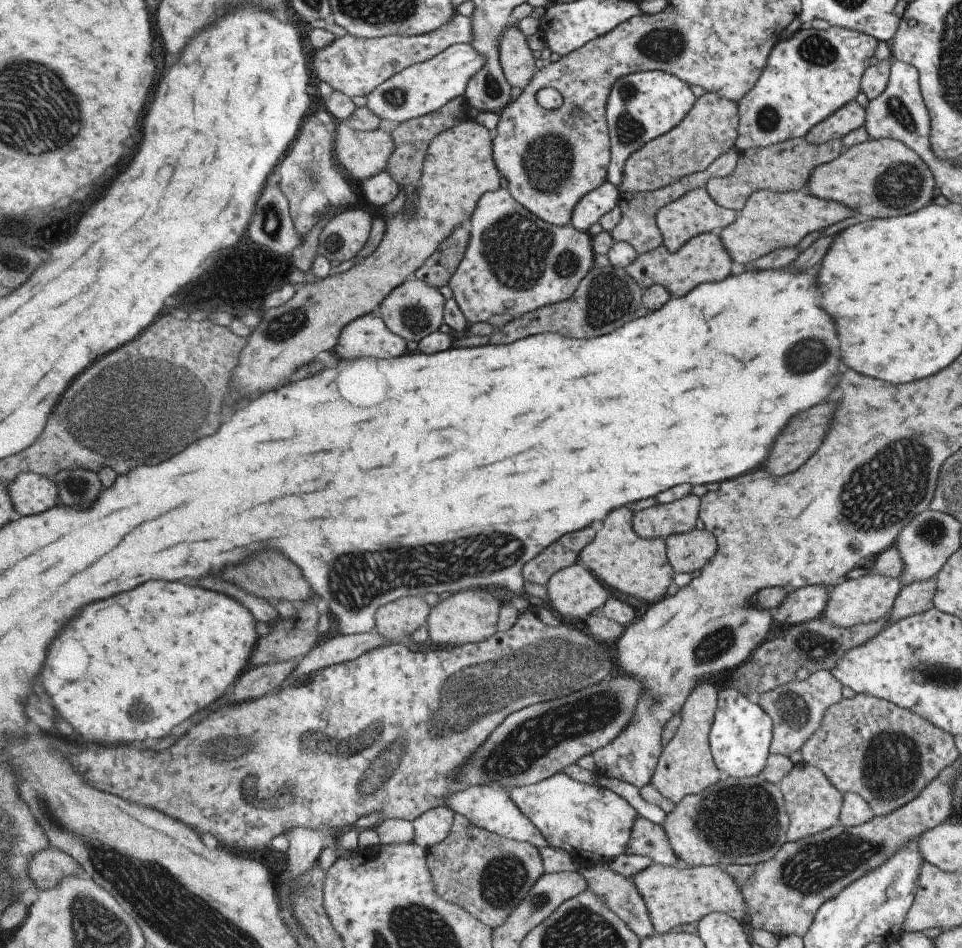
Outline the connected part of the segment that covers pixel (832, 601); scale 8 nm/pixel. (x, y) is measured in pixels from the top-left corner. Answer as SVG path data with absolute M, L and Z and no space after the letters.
M862 571L859 578L842 579L836 586L831 587L821 618L829 620L829 623L834 623L838 628L850 628L855 624L877 621L891 610L900 590L901 582L897 578Z

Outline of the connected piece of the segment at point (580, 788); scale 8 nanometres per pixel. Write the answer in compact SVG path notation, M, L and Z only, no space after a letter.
M558 773L541 783L518 787L509 794L513 804L527 816L534 826L547 838L551 847L571 852L581 862L605 864L611 858L626 852L630 838L631 824L637 818L637 812L621 798L601 786L591 786L584 781L574 780L568 773Z

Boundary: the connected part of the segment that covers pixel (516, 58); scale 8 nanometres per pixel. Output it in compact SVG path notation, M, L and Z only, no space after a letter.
M511 23L500 42L500 62L511 87L524 91L536 78L538 71L527 38L514 24Z

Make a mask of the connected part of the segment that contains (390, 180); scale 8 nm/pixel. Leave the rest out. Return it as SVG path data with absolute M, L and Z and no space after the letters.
M383 170L376 176L371 176L359 185L360 193L377 208L382 208L385 204L393 202L401 192L399 187L399 182L387 170Z

